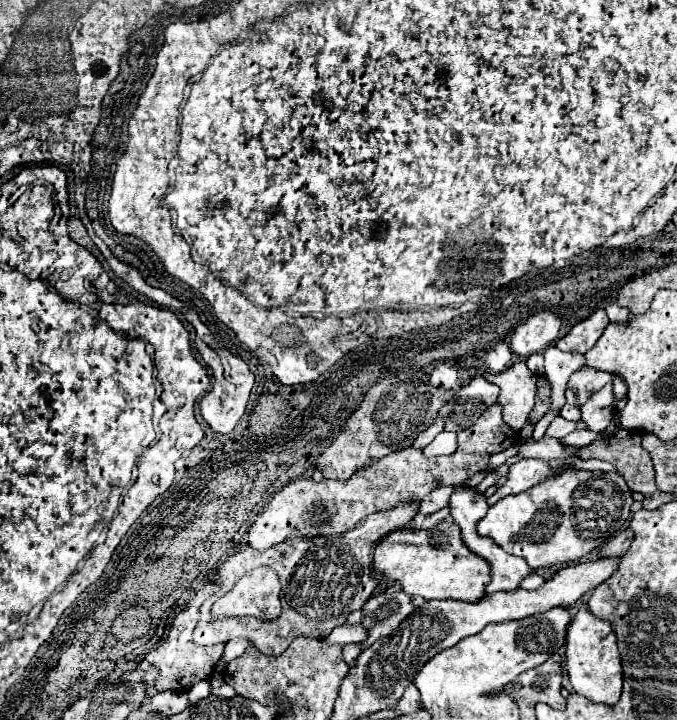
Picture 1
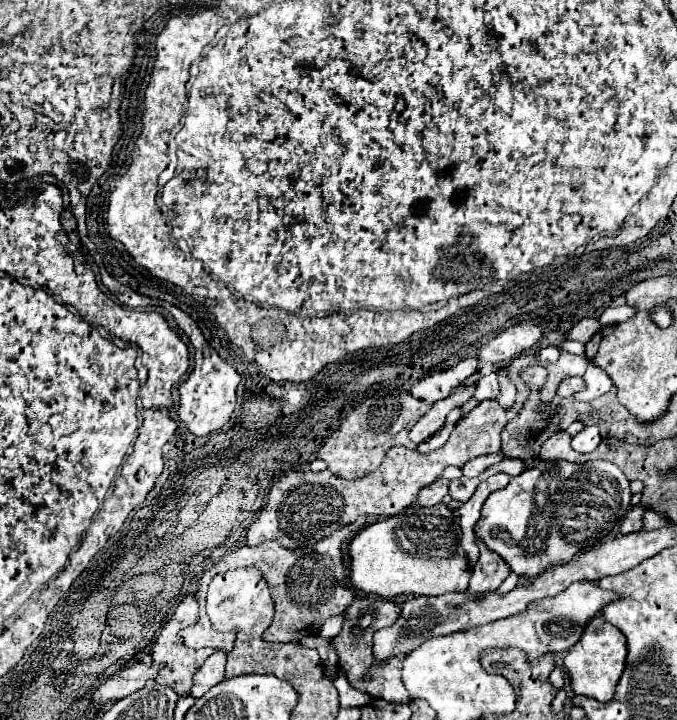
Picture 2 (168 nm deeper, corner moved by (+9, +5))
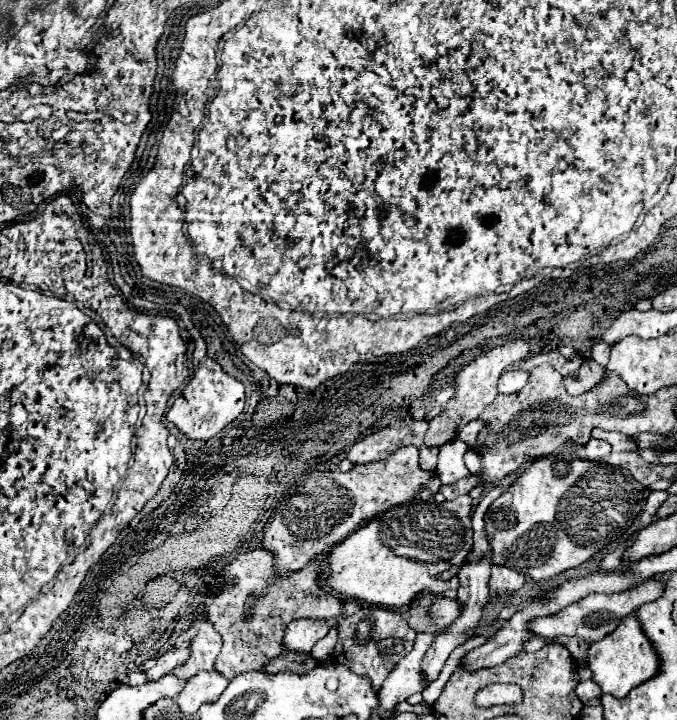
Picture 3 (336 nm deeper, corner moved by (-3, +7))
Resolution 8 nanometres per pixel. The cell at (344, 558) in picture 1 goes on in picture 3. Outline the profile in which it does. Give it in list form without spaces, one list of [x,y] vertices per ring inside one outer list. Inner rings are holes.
[[[262,547],[236,557],[236,561],[228,565],[228,571],[224,571],[224,589],[212,597],[212,605],[204,605],[204,620],[212,623],[222,637],[222,651],[214,669],[228,681],[244,671],[264,671],[268,661],[282,653],[280,641],[290,621],[300,617],[324,619],[342,615],[342,601],[328,593],[328,587],[318,581],[318,575],[320,561],[310,561],[300,573],[292,573],[288,579],[276,579],[272,577],[272,553]],[[250,597],[253,597],[253,606],[246,605]]]

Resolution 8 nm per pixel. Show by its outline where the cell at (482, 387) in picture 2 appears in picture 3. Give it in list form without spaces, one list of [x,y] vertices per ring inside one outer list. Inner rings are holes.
[[[510,369],[506,371],[500,381],[498,381],[498,391],[504,393],[504,395],[510,395],[510,393],[516,393],[520,391],[528,381],[528,371],[524,369]]]

